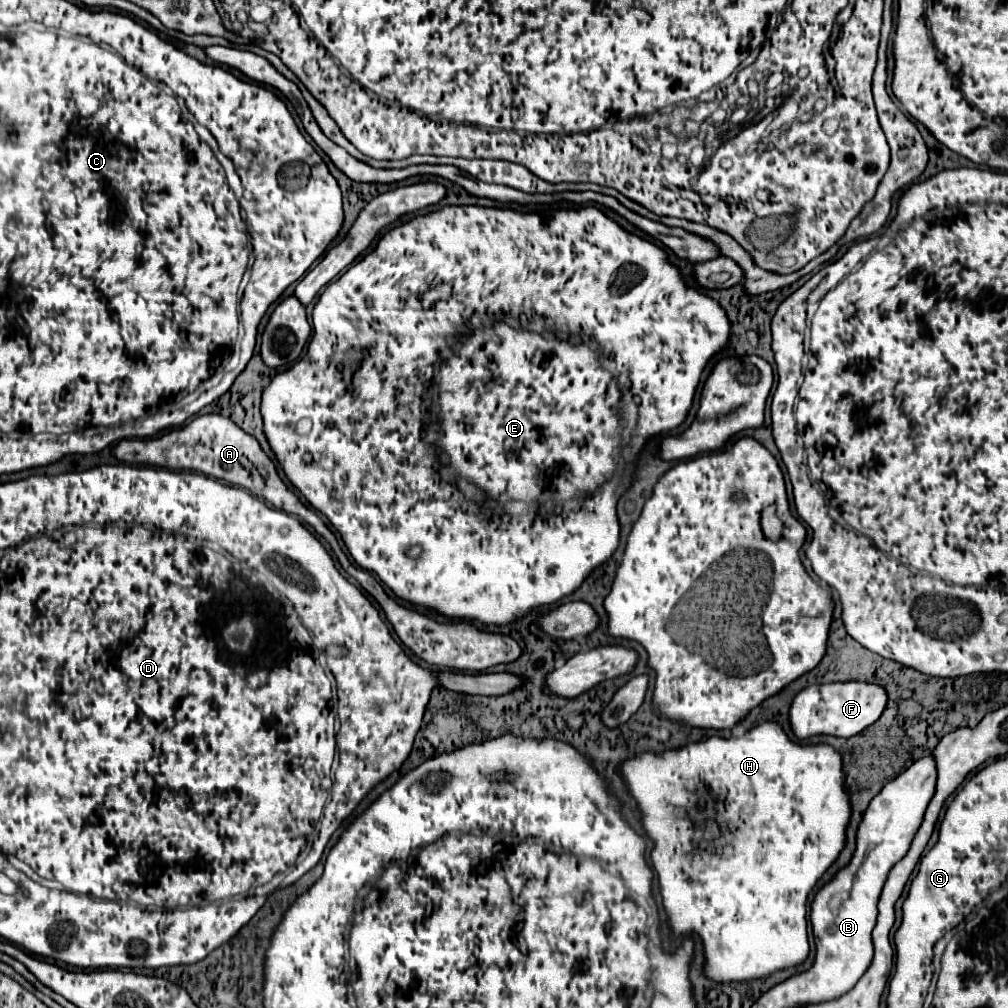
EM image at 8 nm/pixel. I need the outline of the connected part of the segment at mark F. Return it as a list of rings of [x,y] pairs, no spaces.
[[[831,682],[831,684],[813,684],[801,690],[789,712],[791,728],[797,738],[811,738],[815,734],[833,734],[841,738],[851,738],[879,720],[887,706],[887,692],[879,684],[869,682]]]

